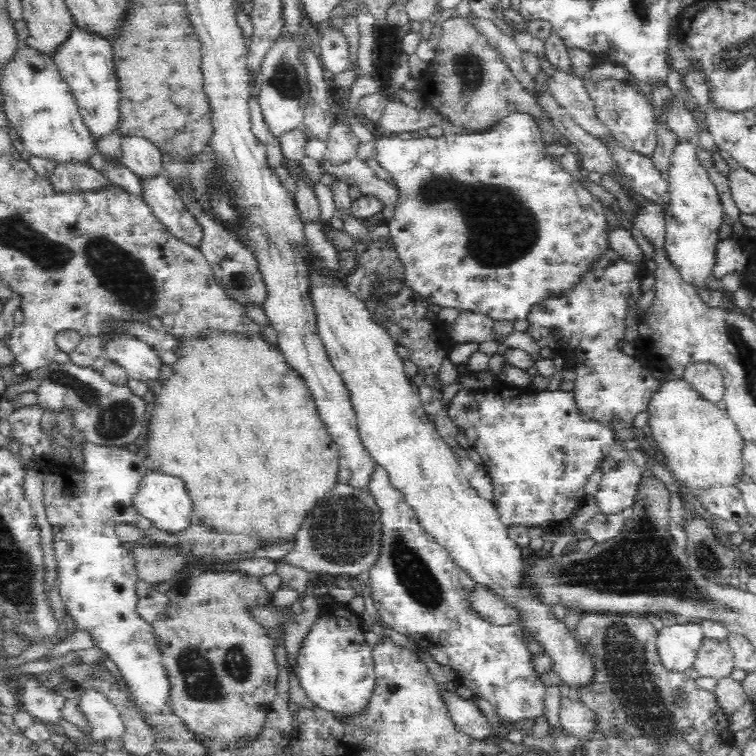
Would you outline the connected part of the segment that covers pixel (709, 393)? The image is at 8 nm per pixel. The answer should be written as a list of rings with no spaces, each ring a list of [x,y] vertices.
[[[710,363],[689,364],[682,377],[701,394],[702,398],[714,403],[723,398],[722,374],[714,365]]]

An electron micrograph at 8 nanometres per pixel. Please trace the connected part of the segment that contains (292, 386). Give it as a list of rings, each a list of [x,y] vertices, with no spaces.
[[[202,328],[202,330],[192,332],[192,334],[186,334],[186,336],[180,334],[180,336],[176,336],[174,339],[176,339],[176,350],[174,350],[174,353],[176,353],[176,358],[174,358],[173,362],[170,362],[172,374],[168,379],[163,381],[156,390],[156,400],[154,402],[154,404],[156,404],[156,408],[151,411],[152,415],[150,416],[150,424],[147,427],[148,438],[143,449],[143,454],[153,460],[154,468],[156,470],[162,471],[164,474],[169,474],[170,476],[180,477],[184,481],[184,485],[186,485],[186,489],[188,490],[188,495],[190,496],[190,499],[192,499],[193,503],[192,523],[194,522],[194,519],[196,519],[196,521],[200,521],[200,523],[206,525],[208,528],[216,529],[218,534],[241,533],[248,535],[264,535],[264,537],[268,537],[268,542],[266,542],[266,544],[272,543],[275,540],[286,540],[287,538],[292,537],[294,538],[294,532],[297,532],[301,528],[307,513],[316,505],[316,500],[318,500],[318,498],[323,498],[330,490],[332,490],[332,488],[334,488],[337,483],[337,474],[339,470],[338,447],[336,446],[336,443],[334,443],[334,441],[332,441],[332,439],[328,436],[326,427],[324,427],[324,423],[319,417],[319,412],[317,411],[317,406],[315,405],[314,395],[310,392],[310,389],[307,387],[304,379],[299,375],[299,372],[295,368],[289,366],[286,362],[286,357],[279,347],[276,347],[266,341],[260,333],[234,332],[233,330],[220,330],[219,328]]]

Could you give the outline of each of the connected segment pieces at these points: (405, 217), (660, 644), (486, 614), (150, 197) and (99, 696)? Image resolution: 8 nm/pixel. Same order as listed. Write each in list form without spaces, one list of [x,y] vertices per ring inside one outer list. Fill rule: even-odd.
[[[514,113],[489,128],[487,131],[467,132],[466,134],[444,133],[440,137],[430,137],[424,132],[419,138],[404,140],[395,135],[379,134],[377,141],[360,143],[356,158],[366,161],[375,159],[390,174],[392,184],[396,187],[396,202],[394,202],[394,214],[390,220],[386,220],[392,242],[401,263],[405,268],[404,284],[409,286],[422,299],[431,305],[441,308],[455,308],[461,310],[473,310],[485,314],[493,321],[524,320],[527,318],[530,307],[540,303],[553,290],[564,292],[566,288],[576,282],[578,274],[588,268],[588,264],[602,254],[609,246],[606,244],[606,230],[608,223],[604,218],[603,202],[599,201],[589,190],[586,190],[568,171],[564,170],[559,162],[560,158],[548,156],[544,142],[540,139],[538,125],[528,113]]]
[[[699,620],[664,626],[657,637],[657,651],[663,665],[674,672],[687,673],[705,640]]]
[[[476,585],[474,592],[470,593],[472,606],[488,621],[495,626],[505,626],[516,623],[514,611],[500,603],[494,595],[490,595],[482,586]]]
[[[166,174],[138,178],[140,196],[152,209],[154,216],[176,237],[192,246],[198,246],[202,231],[194,217],[182,205],[178,193]]]
[[[80,686],[74,698],[90,728],[88,736],[93,738],[94,743],[102,743],[105,739],[118,741],[120,734],[124,732],[124,723],[119,710],[103,692]]]

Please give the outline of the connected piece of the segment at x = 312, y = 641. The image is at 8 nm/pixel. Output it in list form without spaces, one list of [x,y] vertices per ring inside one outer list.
[[[338,602],[337,605],[327,604],[320,606],[316,620],[310,628],[310,632],[304,636],[304,640],[296,652],[295,674],[306,696],[314,704],[328,712],[338,714],[356,714],[366,706],[377,683],[373,648],[366,642],[364,637],[365,625],[362,616],[348,607],[347,603]]]

